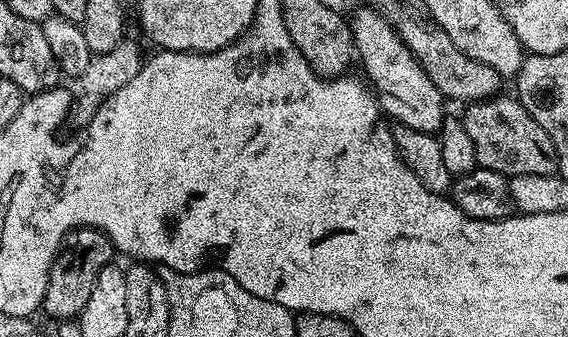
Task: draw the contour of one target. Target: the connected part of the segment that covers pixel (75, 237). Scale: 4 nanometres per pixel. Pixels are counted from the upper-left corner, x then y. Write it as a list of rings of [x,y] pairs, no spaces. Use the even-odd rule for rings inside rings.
[[[80,226],[79,229],[72,230],[65,242],[67,247],[59,251],[51,266],[41,307],[42,313],[47,313],[54,320],[78,319],[93,292],[93,284],[97,284],[101,268],[112,265],[114,258],[111,257],[116,257],[117,254],[114,244],[92,226]]]

